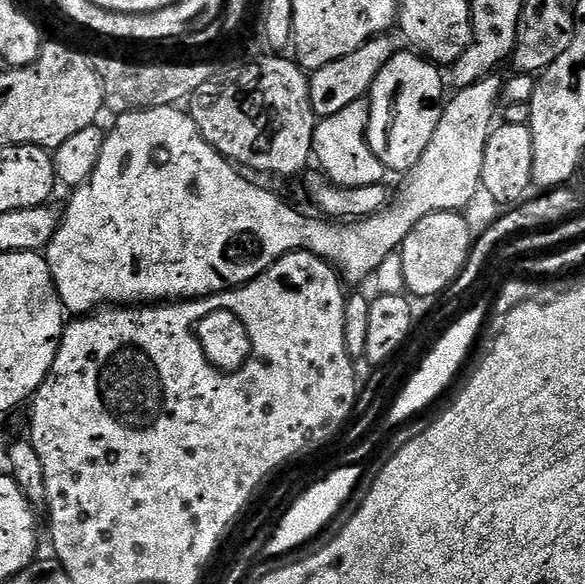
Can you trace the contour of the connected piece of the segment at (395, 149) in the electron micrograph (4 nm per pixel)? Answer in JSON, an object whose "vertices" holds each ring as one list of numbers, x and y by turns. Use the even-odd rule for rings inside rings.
{"vertices":[[393,51,391,58,384,64,384,69,376,75,372,83,372,90,368,93,366,99,368,101,368,141,370,142,370,150,374,150,374,154,378,154,380,161,384,163,385,169,389,173,400,172,399,174,407,174,411,172,412,167,418,162,418,158,422,158,422,154,426,150,426,146,430,146,430,138,434,138,434,130,438,130,438,122,440,121,441,111,446,103,446,95,444,96,444,84,446,88,446,80,440,77,441,69,433,64,431,60,417,54,415,51,408,52]]}

